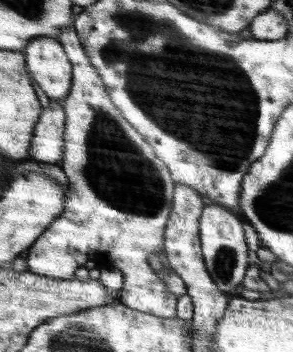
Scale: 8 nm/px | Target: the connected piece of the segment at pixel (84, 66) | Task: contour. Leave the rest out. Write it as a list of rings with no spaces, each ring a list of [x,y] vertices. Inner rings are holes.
[[[67,26],[57,40],[65,45],[67,56],[70,56],[71,64],[74,64],[73,87],[70,95],[62,100],[65,111],[64,157],[59,162],[68,178],[69,187],[66,188],[66,210],[43,231],[38,242],[28,248],[25,259],[27,271],[47,276],[51,280],[69,281],[73,280],[75,270],[85,264],[87,256],[95,254],[97,250],[111,252],[113,256],[107,254],[107,257],[111,261],[119,260],[113,262],[114,266],[125,276],[125,284],[118,294],[119,302],[153,316],[176,318],[178,297],[167,290],[163,282],[152,278],[153,270],[147,261],[149,256],[163,256],[157,250],[163,250],[163,240],[166,240],[165,226],[173,210],[176,182],[167,165],[155,156],[154,147],[115,107],[102,76],[99,76],[98,69],[91,64],[89,54],[83,48],[77,30],[73,26]]]

